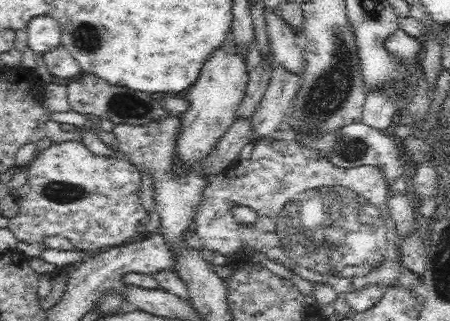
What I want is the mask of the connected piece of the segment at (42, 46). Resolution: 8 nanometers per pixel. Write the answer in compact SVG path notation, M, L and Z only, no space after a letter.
M37 16L27 24L27 43L34 53L47 53L61 43L61 28L59 23L50 16Z

